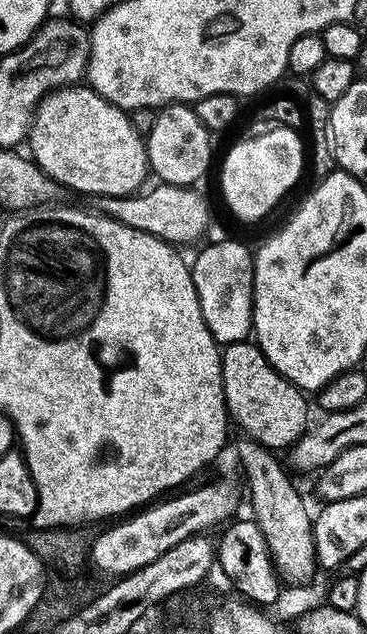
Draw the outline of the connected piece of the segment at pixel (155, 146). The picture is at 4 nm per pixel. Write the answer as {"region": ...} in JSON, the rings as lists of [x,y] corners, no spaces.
{"region":[[[172,104],[156,113],[150,130],[145,134],[147,164],[160,183],[194,187],[207,174],[211,166],[212,131],[207,129],[200,111],[191,104]]]}

